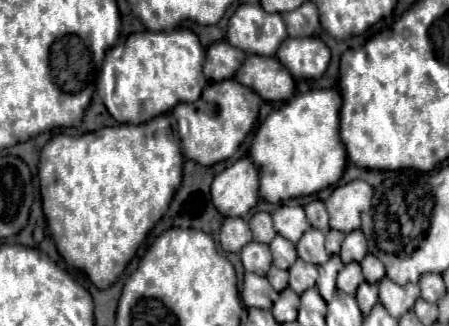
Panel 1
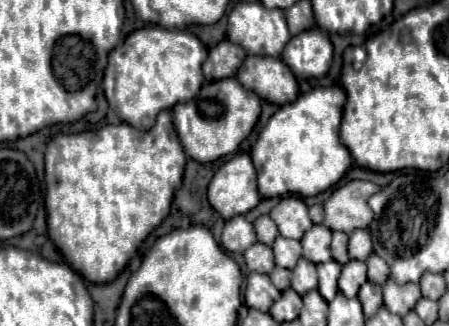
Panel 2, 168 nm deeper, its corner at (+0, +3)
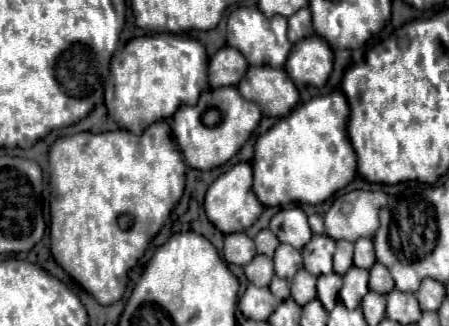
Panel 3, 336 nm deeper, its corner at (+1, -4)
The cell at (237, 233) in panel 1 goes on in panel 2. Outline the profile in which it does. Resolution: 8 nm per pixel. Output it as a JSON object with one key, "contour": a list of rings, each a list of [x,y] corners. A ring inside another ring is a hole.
{"contour":[[[238,215],[226,221],[224,233],[222,233],[222,245],[226,251],[244,253],[254,243],[256,243],[256,233],[252,223],[246,221],[246,217]]]}

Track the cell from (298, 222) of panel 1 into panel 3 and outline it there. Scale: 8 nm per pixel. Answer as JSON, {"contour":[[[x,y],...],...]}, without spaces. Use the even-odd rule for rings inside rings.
{"contour":[[[289,206],[279,210],[271,218],[269,230],[279,238],[279,242],[285,242],[297,250],[301,250],[313,236],[307,224],[307,216],[299,206]]]}

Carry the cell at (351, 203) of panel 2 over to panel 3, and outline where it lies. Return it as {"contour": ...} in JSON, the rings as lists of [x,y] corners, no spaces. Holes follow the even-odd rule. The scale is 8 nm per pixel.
{"contour":[[[353,190],[341,194],[331,204],[325,218],[325,234],[333,240],[355,242],[359,238],[373,238],[379,228],[379,210],[387,204],[387,194]]]}

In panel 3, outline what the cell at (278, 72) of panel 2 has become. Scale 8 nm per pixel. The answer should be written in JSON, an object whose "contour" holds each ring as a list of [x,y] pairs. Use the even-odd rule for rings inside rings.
{"contour":[[[249,66],[237,88],[245,100],[257,102],[265,116],[287,116],[299,102],[299,92],[283,68]]]}

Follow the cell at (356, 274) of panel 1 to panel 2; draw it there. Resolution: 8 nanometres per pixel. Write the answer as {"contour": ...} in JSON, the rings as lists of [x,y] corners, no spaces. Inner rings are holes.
{"contour":[[[352,259],[342,267],[338,287],[346,297],[356,297],[360,285],[366,283],[366,281],[368,281],[366,279],[366,263]]]}

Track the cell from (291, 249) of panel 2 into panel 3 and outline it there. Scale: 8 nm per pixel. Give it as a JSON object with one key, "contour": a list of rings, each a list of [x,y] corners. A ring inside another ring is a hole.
{"contour":[[[279,244],[277,252],[273,256],[273,262],[275,262],[275,274],[281,276],[283,280],[291,282],[293,276],[297,274],[297,270],[303,266],[303,256],[293,246]]]}

